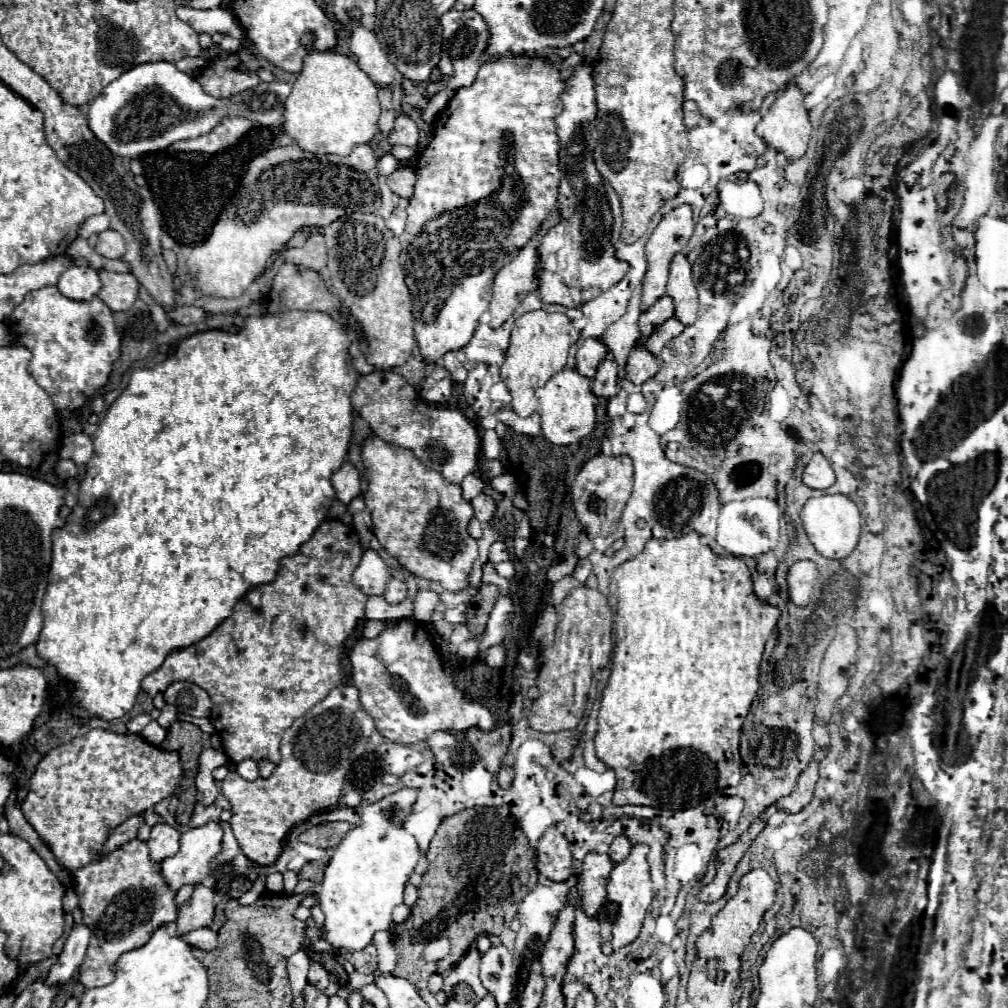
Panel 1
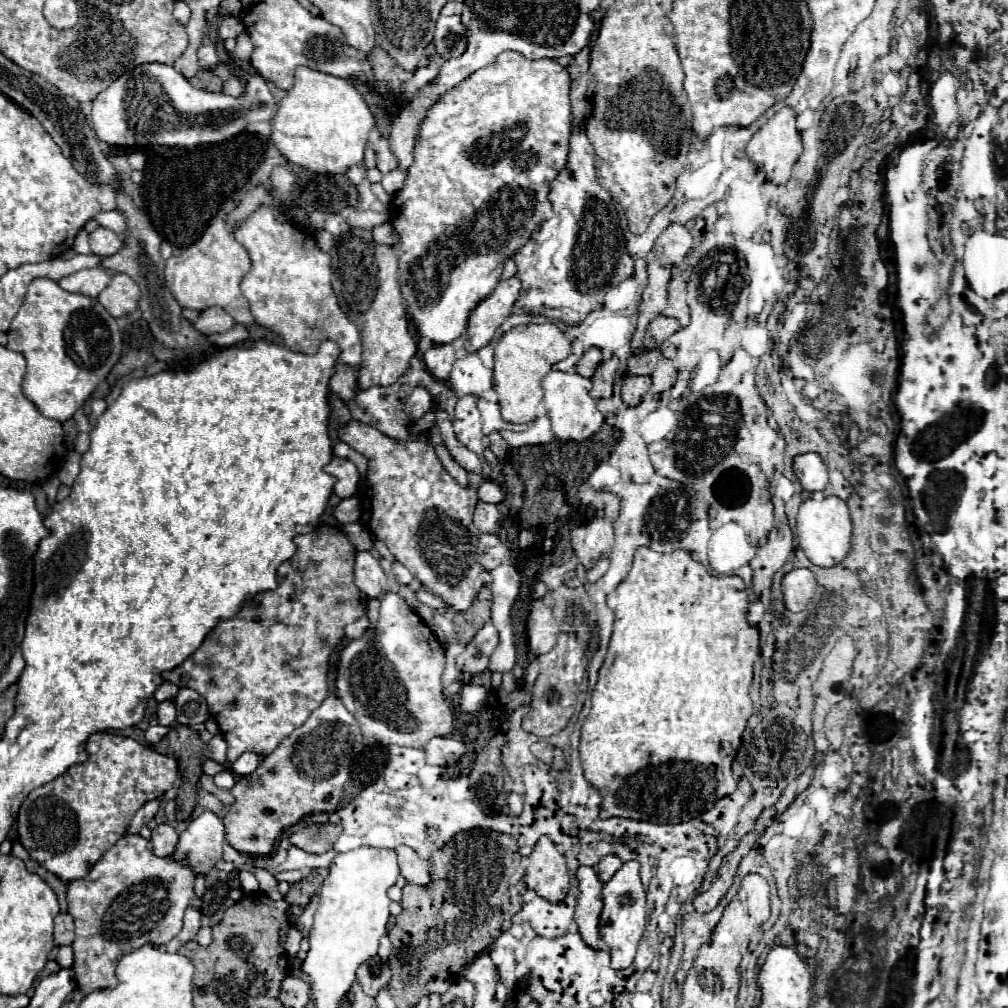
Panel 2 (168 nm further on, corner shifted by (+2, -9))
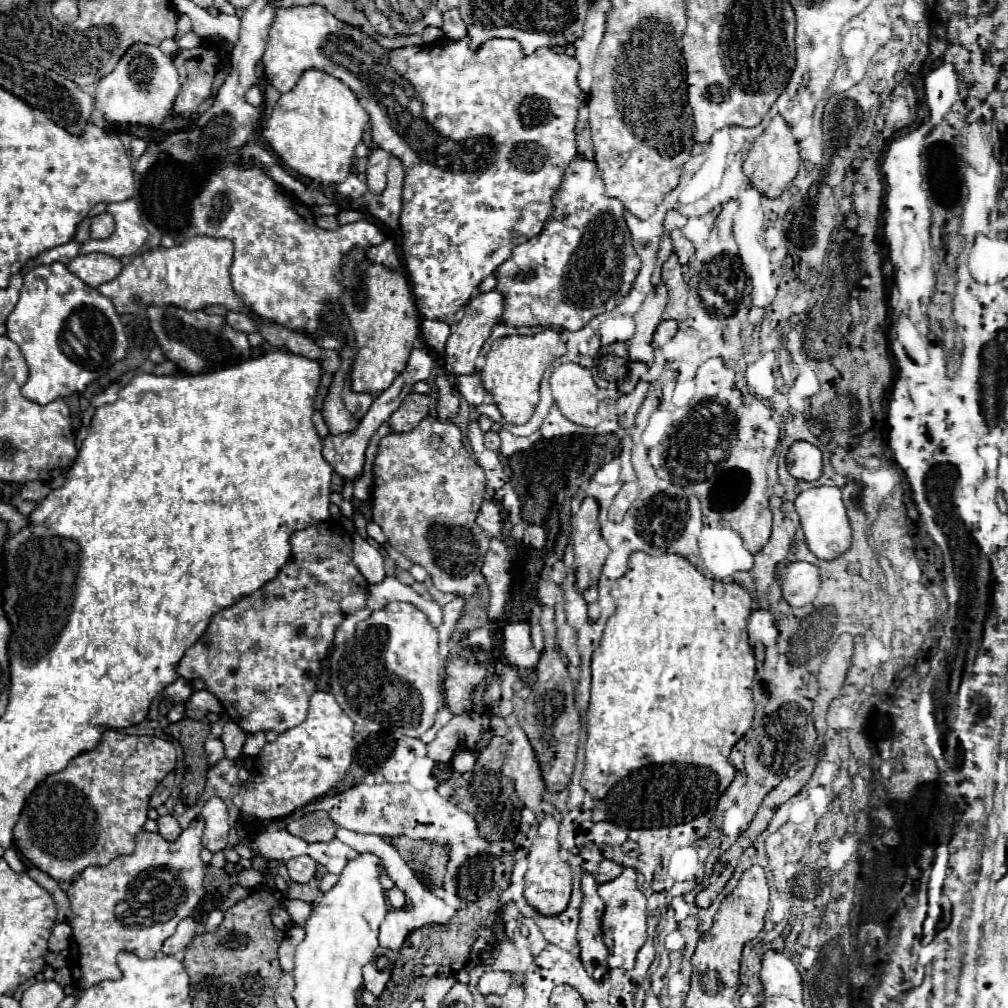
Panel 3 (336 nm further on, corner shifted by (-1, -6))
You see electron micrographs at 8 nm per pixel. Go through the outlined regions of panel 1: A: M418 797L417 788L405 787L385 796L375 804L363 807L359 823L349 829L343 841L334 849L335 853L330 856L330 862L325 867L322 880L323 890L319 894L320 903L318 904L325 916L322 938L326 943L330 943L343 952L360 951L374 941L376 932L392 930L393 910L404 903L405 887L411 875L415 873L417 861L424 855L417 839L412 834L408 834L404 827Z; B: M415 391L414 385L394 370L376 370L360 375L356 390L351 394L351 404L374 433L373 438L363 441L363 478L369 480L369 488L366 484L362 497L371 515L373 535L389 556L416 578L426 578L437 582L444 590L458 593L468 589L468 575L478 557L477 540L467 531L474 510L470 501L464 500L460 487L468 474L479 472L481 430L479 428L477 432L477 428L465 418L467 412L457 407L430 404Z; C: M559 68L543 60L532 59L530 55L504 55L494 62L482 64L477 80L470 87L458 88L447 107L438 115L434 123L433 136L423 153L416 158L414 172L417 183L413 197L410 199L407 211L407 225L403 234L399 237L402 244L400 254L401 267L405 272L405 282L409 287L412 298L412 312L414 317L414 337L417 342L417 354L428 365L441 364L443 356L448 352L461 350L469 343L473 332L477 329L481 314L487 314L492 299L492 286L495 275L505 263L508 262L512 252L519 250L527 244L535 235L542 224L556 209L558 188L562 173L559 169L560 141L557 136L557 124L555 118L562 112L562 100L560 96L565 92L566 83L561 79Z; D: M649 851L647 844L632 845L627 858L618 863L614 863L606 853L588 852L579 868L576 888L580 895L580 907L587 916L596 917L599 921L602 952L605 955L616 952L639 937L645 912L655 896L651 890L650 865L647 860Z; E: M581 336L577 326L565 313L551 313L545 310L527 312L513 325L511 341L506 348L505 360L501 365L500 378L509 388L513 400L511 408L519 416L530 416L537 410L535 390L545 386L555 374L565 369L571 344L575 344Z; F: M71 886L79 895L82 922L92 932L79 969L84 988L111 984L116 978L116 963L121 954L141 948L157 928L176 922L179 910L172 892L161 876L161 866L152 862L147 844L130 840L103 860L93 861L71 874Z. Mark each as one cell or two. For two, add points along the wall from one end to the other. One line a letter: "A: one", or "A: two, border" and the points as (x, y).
A: one
B: two, border (374, 436), (392, 445), (405, 447), (429, 468), (438, 471), (459, 487)
C: one
D: two, border (614, 863), (610, 869), (605, 886), (606, 896), (596, 912), (596, 916)
E: one
F: one

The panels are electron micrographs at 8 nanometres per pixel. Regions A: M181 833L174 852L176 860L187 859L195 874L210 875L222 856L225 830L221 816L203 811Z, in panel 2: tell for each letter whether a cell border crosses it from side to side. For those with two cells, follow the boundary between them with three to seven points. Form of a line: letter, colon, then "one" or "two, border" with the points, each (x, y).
A: one

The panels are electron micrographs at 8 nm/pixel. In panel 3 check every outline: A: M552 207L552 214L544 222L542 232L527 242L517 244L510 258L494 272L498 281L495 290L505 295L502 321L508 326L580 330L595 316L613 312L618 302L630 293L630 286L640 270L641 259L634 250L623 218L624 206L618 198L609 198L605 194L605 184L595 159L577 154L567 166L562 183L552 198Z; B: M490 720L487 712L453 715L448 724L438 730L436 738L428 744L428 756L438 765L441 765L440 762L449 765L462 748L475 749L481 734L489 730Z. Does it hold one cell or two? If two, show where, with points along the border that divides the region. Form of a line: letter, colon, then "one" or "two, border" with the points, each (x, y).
A: one
B: one

